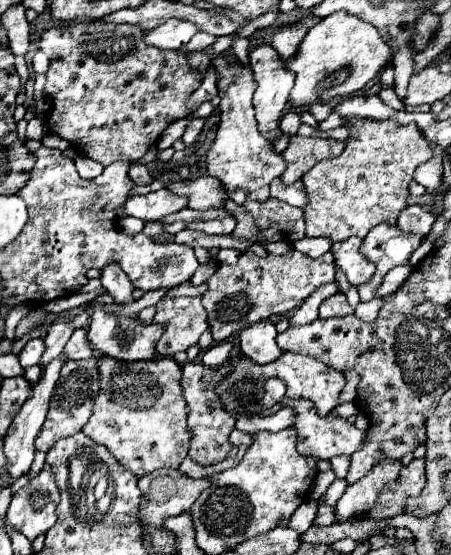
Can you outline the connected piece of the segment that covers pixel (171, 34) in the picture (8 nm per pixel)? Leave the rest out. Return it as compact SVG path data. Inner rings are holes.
M166 21L158 29L152 29L150 33L146 33L144 43L156 49L180 49L196 33L198 33L198 27L190 25L188 21Z

